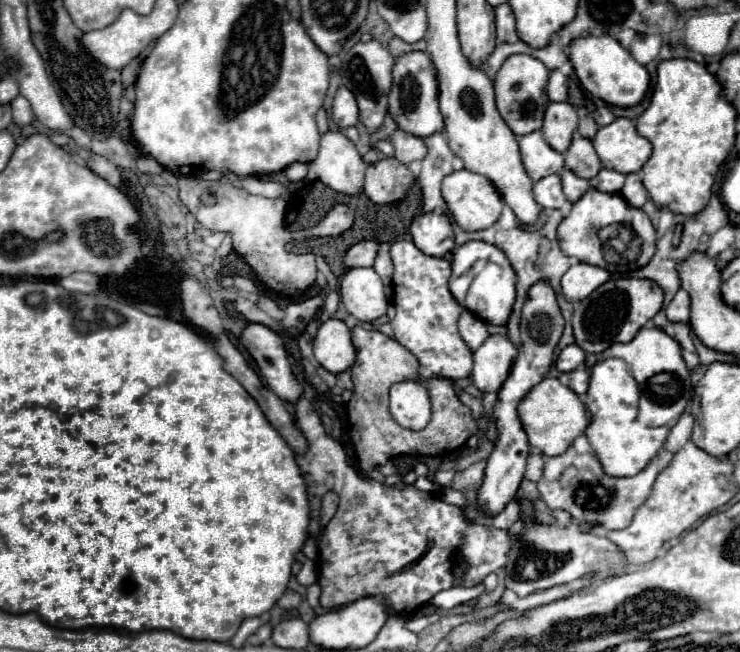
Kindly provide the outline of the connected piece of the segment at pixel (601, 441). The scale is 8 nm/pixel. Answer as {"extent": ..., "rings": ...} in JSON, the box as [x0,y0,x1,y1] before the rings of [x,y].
{"extent":[585,326,693,476],"rings":[[[643,326],[631,342],[613,344],[601,354],[597,364],[591,368],[589,392],[585,394],[585,406],[591,414],[591,424],[587,426],[585,434],[591,442],[593,452],[597,454],[599,462],[603,464],[603,470],[609,476],[635,476],[661,450],[661,446],[665,444],[667,434],[671,430],[671,426],[667,422],[661,424],[661,420],[679,420],[679,416],[685,412],[687,400],[693,390],[689,378],[691,378],[691,372],[681,356],[679,342],[655,326]]]}

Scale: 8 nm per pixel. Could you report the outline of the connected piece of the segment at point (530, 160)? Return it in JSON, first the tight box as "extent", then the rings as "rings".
{"extent":[517,130,563,182],"rings":[[[539,130],[527,136],[519,136],[517,142],[521,148],[523,166],[533,182],[541,180],[543,176],[557,174],[563,168],[563,156],[543,140],[543,134]]]}

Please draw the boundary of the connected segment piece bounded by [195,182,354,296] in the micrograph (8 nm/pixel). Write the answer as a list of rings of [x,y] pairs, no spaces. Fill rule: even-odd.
[[[225,182],[225,188],[217,186],[217,192],[213,192],[213,196],[215,196],[215,204],[211,204],[211,206],[201,204],[195,210],[197,222],[211,232],[229,232],[233,236],[233,246],[235,246],[237,254],[241,254],[245,258],[245,262],[253,268],[257,278],[265,286],[269,286],[277,292],[283,292],[287,296],[299,296],[301,292],[305,292],[315,282],[317,268],[315,268],[315,254],[293,254],[293,252],[285,250],[285,244],[289,244],[291,240],[299,242],[305,238],[339,236],[345,230],[349,230],[354,223],[354,213],[345,204],[339,204],[339,208],[337,206],[331,208],[331,212],[327,214],[329,216],[327,220],[323,220],[321,224],[317,224],[313,228],[315,232],[313,230],[287,232],[283,226],[283,214],[285,214],[283,198],[269,200],[263,196],[253,196],[247,190],[235,188],[227,182]],[[303,268],[311,268],[311,270],[303,270]]]

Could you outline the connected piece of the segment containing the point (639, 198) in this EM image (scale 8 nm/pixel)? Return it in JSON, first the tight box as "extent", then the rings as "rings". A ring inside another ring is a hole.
{"extent":[621,174,647,208],"rings":[[[627,174],[627,180],[625,180],[625,186],[623,186],[621,196],[623,196],[631,206],[643,208],[645,200],[647,200],[647,190],[645,190],[639,174]]]}

